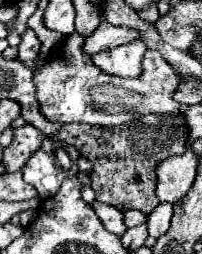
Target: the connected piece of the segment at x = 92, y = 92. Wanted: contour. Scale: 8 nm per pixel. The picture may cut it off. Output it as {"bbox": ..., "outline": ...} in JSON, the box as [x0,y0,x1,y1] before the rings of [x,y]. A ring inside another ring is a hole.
{"bbox":[33,32,179,128],"outline":[[[73,32],[57,50],[51,52],[49,60],[33,72],[35,96],[45,120],[57,124],[87,122],[111,128],[149,112],[179,112],[179,104],[173,100],[173,88],[177,88],[177,74],[157,50],[145,52],[143,72],[137,78],[115,78],[103,76],[103,72],[97,72],[97,68],[93,68],[89,54],[83,52],[83,42],[85,40],[77,32]]]}

